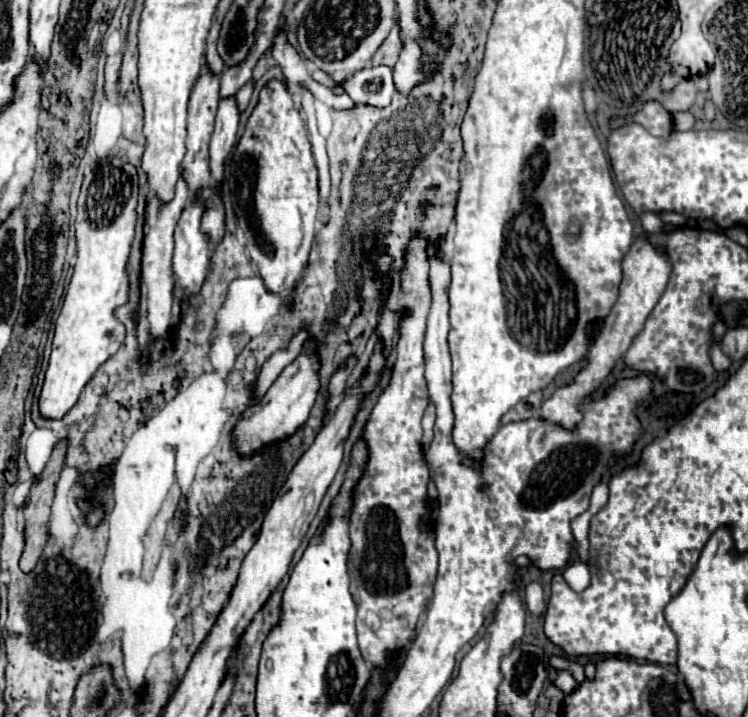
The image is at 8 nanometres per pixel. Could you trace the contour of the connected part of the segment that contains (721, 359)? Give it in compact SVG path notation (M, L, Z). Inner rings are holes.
M715 344L715 346L711 348L711 362L713 362L715 370L719 370L719 372L721 372L721 370L727 370L727 368L731 366L731 358L721 352L719 344Z

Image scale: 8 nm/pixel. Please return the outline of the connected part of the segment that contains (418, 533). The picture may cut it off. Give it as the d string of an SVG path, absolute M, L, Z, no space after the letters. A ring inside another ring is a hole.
M415 238L409 242L405 252L405 272L401 274L399 300L403 308L403 316L399 318L399 340L397 340L397 362L393 364L393 374L387 390L381 394L377 406L373 408L369 422L363 432L363 440L367 444L367 466L363 478L359 478L353 490L353 506L349 510L349 538L351 550L347 558L349 578L351 578L351 594L357 604L357 638L359 648L365 660L375 666L387 666L387 654L391 650L403 648L415 638L419 616L427 610L427 604L433 596L433 584L437 578L437 550L433 532L429 532L429 540L425 536L423 516L427 508L427 484L429 470L421 448L421 420L425 408L429 404L427 382L423 376L423 338L427 326L427 314L431 304L429 290L429 260L425 254L425 242Z

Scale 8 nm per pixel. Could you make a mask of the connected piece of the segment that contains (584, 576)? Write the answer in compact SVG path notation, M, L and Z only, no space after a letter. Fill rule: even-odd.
M573 560L569 562L567 570L565 570L565 580L573 580L573 590L581 592L589 586L589 568L581 562L581 560Z

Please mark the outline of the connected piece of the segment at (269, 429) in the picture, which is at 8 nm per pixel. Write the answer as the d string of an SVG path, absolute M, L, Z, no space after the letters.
M307 340L303 346L303 352L281 372L281 376L273 382L273 386L267 390L263 400L255 406L249 406L243 414L243 420L233 430L235 434L235 448L241 456L249 456L255 450L261 450L265 444L271 444L275 440L289 438L297 432L299 426L303 426L309 418L309 412L315 404L315 396L319 390L319 378L317 378L319 362L317 362L317 344L313 340Z

